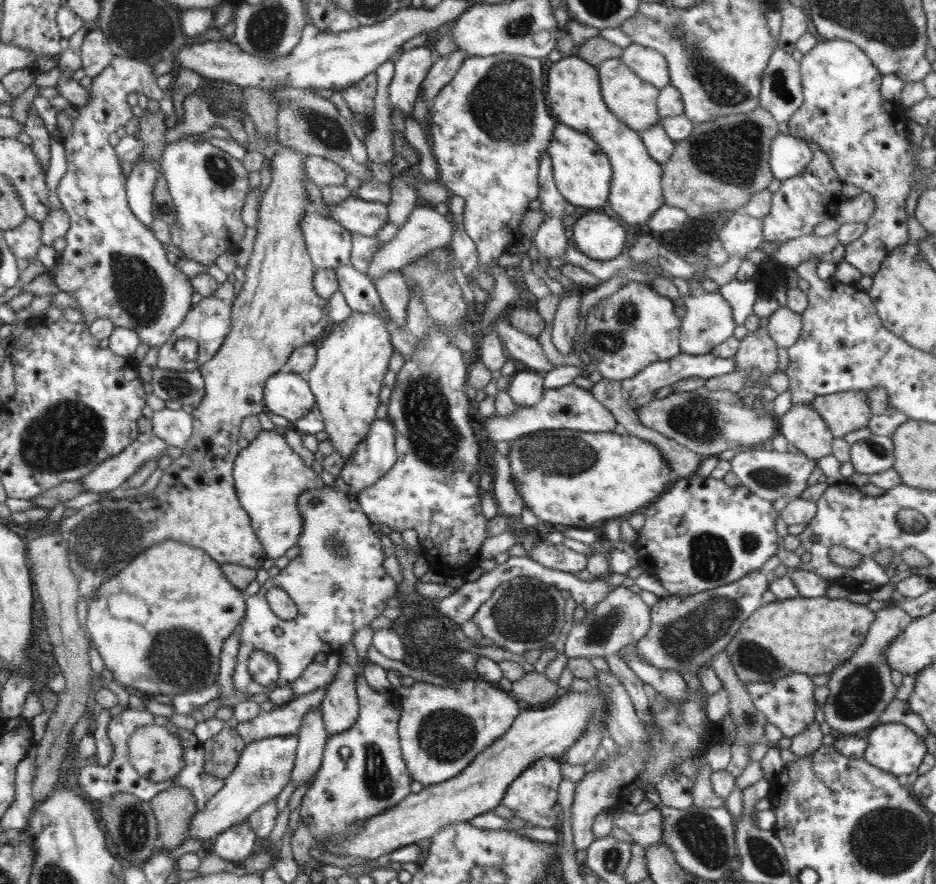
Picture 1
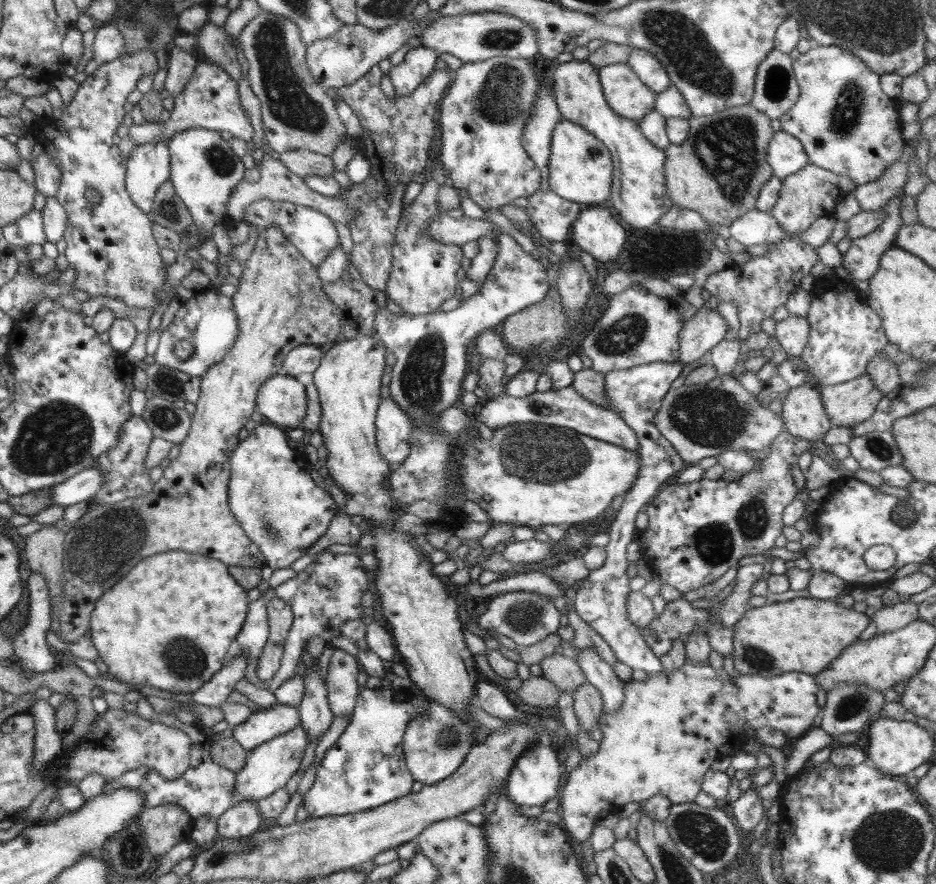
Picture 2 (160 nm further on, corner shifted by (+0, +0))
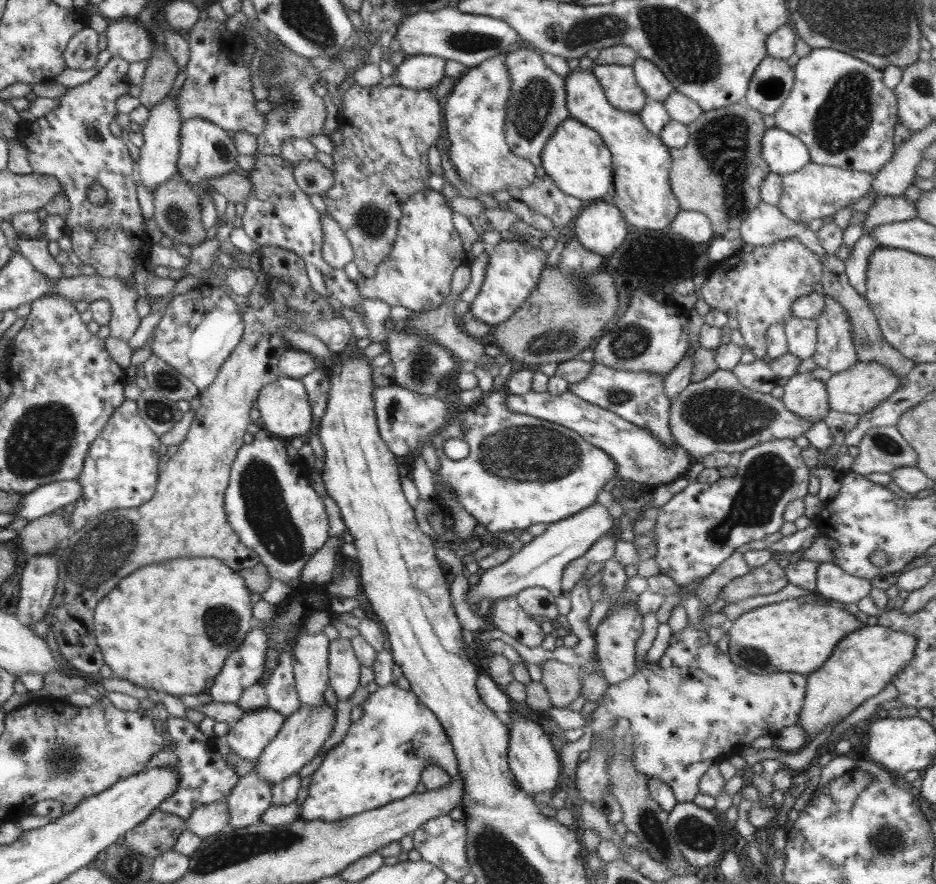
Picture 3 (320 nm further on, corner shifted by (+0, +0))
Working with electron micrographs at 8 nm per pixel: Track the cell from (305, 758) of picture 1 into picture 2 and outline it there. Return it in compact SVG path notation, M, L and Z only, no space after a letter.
M318 658L315 659L311 673L304 677L304 682L304 696L297 708L300 724L311 742L328 730L335 717L327 699L325 682L320 677Z

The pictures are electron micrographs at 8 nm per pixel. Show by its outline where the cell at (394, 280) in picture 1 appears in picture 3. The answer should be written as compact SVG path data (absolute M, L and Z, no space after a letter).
M356 83L344 91L344 95L341 95L342 103L339 112L340 126L337 128L344 142L342 146L334 147L331 157L333 158L333 185L322 194L323 201L325 202L328 212L336 219L336 222L340 225L340 228L344 230L351 247L353 248L354 258L353 261L357 264L360 270L361 278L374 278L378 264L382 262L392 250L395 238L397 237L399 220L402 216L402 205L417 192L422 192L428 189L427 180L431 176L430 169L428 167L428 149L437 143L440 139L440 131L442 126L442 108L440 107L440 101L436 98L436 88L424 89L424 90L412 90L404 88L402 85L383 86L380 83L372 86L363 87Z

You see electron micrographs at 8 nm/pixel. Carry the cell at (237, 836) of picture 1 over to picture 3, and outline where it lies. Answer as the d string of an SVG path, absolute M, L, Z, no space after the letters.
M256 770L239 777L227 798L229 804L228 828L238 830L261 822L261 816L271 805L271 784L266 782Z

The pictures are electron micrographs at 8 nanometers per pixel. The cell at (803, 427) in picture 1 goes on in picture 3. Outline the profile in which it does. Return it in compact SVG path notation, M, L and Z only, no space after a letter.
M795 373L789 378L783 389L784 394L780 400L784 403L784 406L812 424L822 421L831 409L825 382L816 379L812 373Z

